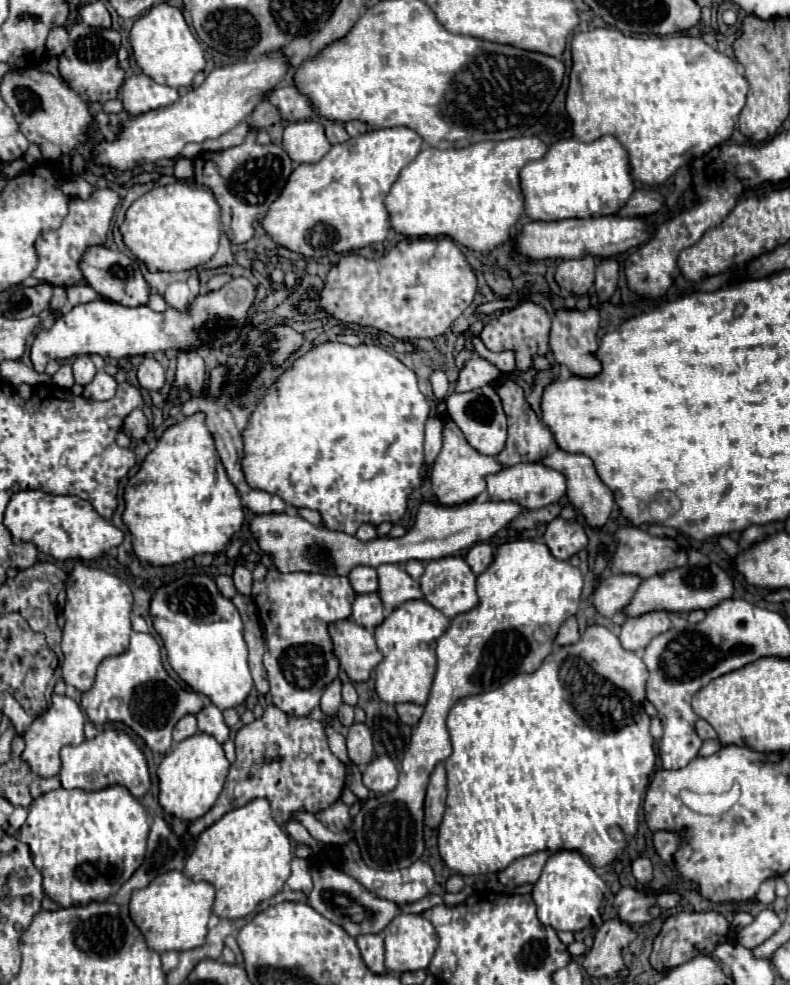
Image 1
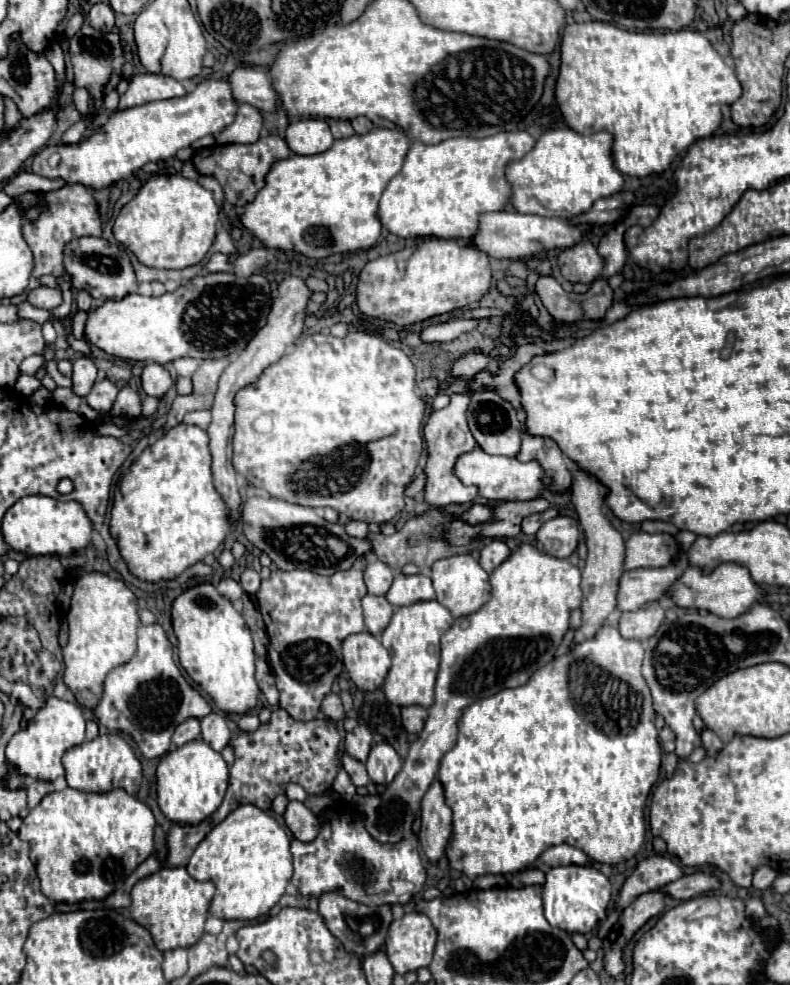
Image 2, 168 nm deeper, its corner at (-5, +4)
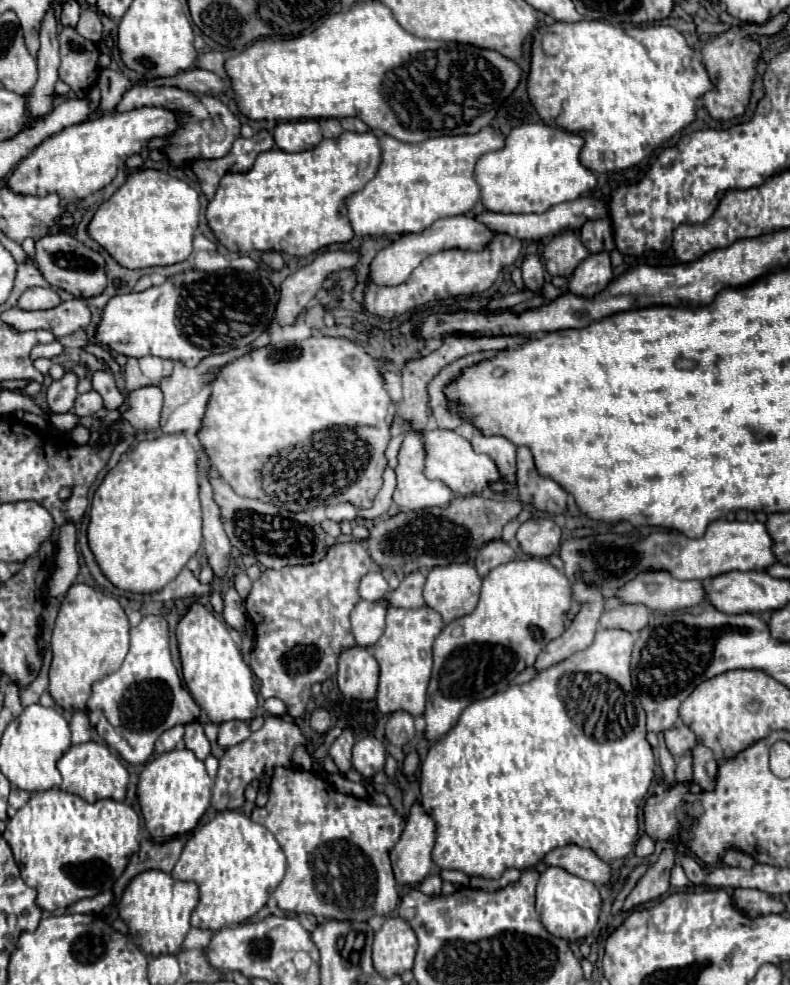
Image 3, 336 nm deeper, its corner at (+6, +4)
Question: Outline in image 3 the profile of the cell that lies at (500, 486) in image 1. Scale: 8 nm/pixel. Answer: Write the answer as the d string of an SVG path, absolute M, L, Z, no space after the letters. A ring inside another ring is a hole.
M465 423L455 430L436 429L436 431L428 431L422 433L424 437L424 447L426 447L426 477L428 479L440 479L444 481L454 495L478 495L482 493L488 485L502 481L502 473L496 467L496 463L482 453L474 453L470 438L472 438L473 427Z

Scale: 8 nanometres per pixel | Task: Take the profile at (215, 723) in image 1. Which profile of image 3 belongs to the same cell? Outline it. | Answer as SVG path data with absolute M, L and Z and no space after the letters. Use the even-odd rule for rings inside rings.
M194 721L186 725L186 735L184 735L184 743L188 749L192 749L196 753L196 757L200 757L202 761L210 755L210 741L204 735L204 727L202 723Z

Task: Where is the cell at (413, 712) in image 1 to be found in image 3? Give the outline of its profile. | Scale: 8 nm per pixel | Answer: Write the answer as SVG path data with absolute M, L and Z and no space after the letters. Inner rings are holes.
M396 711L390 715L386 725L386 739L392 745L406 745L414 737L414 717L406 711Z

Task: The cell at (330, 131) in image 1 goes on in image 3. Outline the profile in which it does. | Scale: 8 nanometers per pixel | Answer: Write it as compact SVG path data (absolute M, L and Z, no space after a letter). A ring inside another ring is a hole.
M320 119L318 123L322 127L324 137L340 137L342 127L340 127L340 121L338 119Z

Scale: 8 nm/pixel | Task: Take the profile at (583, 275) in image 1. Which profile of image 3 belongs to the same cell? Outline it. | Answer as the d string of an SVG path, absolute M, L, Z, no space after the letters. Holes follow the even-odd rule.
M576 233L556 235L544 249L544 261L550 275L570 277L590 253L584 249Z

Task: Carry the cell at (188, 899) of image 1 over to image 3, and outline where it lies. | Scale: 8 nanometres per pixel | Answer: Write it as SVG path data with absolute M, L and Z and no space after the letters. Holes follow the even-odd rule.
M144 871L136 875L120 897L118 913L136 937L140 949L148 955L178 953L190 929L190 915L198 903L198 885L172 879L164 871Z

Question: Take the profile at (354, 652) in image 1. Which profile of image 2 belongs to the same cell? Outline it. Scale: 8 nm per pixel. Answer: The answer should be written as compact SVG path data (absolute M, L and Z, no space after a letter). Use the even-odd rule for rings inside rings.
M355 633L343 641L343 661L359 691L375 691L383 685L391 667L391 655L371 633Z

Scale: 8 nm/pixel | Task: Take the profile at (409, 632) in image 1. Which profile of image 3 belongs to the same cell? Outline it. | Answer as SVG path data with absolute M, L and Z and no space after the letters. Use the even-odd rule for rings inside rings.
M428 605L418 609L388 607L386 629L382 637L372 645L372 653L380 665L376 703L382 713L406 711L414 717L424 713L426 687L432 671L432 641L438 637L442 627L442 617Z

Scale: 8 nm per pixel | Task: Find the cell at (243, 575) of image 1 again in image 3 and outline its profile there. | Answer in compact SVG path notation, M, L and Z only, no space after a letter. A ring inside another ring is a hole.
M240 571L238 575L236 575L236 581L234 581L234 587L236 587L236 591L238 591L238 595L242 597L242 599L246 599L246 595L250 593L250 587L252 587L252 581L250 581L250 577L244 573L244 571Z

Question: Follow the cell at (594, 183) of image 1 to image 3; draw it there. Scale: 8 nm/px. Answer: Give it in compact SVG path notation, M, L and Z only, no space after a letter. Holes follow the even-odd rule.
M532 123L514 127L512 133L506 137L506 147L500 151L490 151L476 163L476 181L482 191L482 203L488 211L494 213L544 213L550 207L574 201L582 193L592 191L598 183L596 175L582 165L580 151L584 147L584 139L576 133L568 133L564 129L552 129L546 123Z

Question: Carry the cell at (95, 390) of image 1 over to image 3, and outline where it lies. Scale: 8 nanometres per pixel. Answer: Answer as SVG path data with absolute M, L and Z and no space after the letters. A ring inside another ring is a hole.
M88 391L88 393L82 393L82 395L76 397L74 411L76 411L80 417L88 417L88 415L94 415L96 411L100 411L102 407L104 407L102 397L100 397L96 391Z

